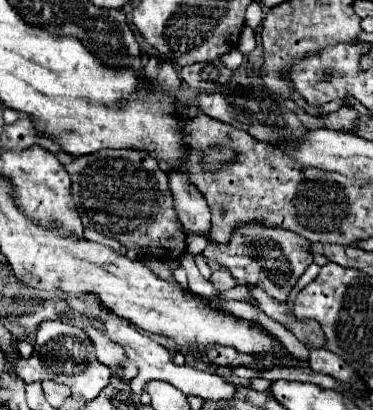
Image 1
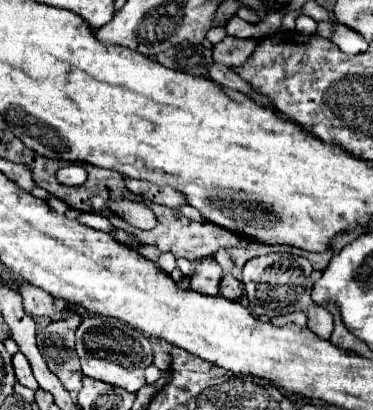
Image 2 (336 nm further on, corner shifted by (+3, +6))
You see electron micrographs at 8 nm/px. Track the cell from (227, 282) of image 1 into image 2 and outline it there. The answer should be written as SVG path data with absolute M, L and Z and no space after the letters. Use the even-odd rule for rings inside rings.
M225 275L219 285L219 295L227 297L227 299L239 299L243 295L243 287L241 287L239 279L233 275Z

